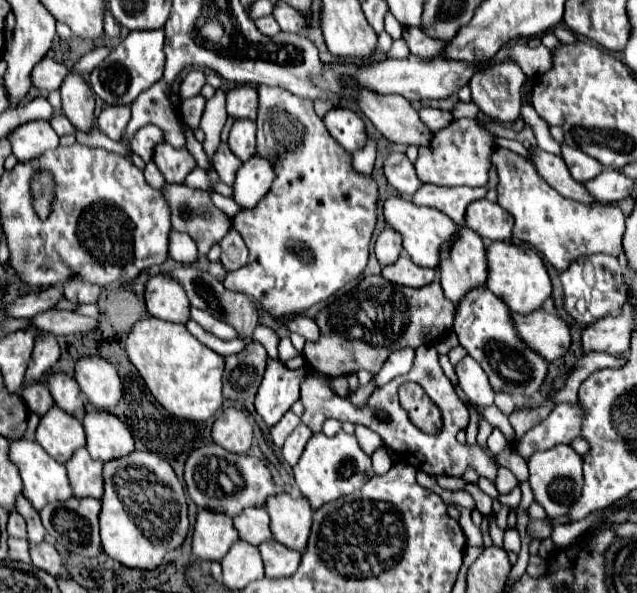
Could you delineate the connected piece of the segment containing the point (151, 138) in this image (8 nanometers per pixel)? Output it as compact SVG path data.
M145 125L141 127L135 137L131 139L131 149L133 153L137 153L145 163L149 163L153 159L153 149L155 145L159 145L161 141L165 141L163 131L157 125Z

